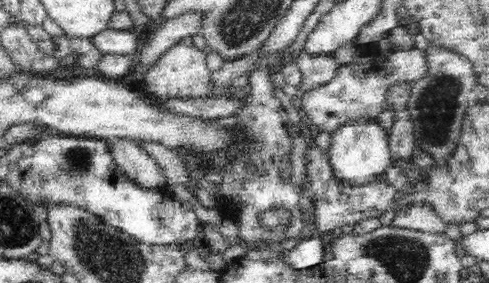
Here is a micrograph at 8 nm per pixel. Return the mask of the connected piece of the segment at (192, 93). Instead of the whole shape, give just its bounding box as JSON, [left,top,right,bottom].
[142,41,214,99]

